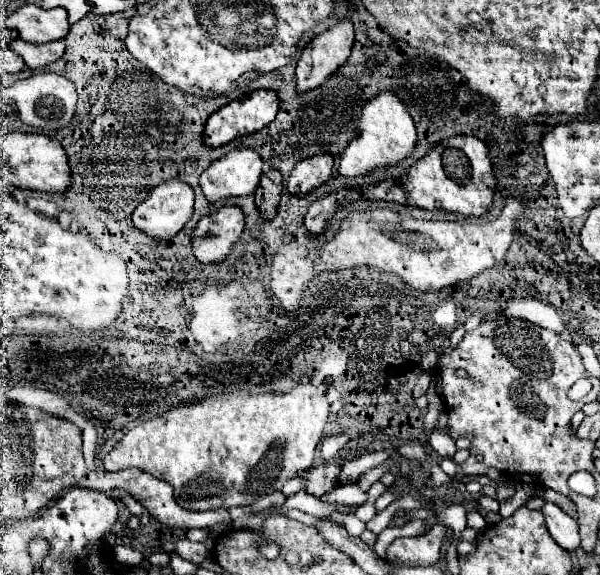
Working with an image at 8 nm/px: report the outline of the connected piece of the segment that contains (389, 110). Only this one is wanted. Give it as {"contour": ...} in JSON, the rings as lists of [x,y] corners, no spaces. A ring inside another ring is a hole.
{"contour":[[[382,90],[362,108],[356,132],[340,158],[338,172],[342,176],[366,176],[380,166],[396,164],[398,160],[406,158],[412,152],[414,144],[416,144],[416,128],[406,104],[392,90]]]}

